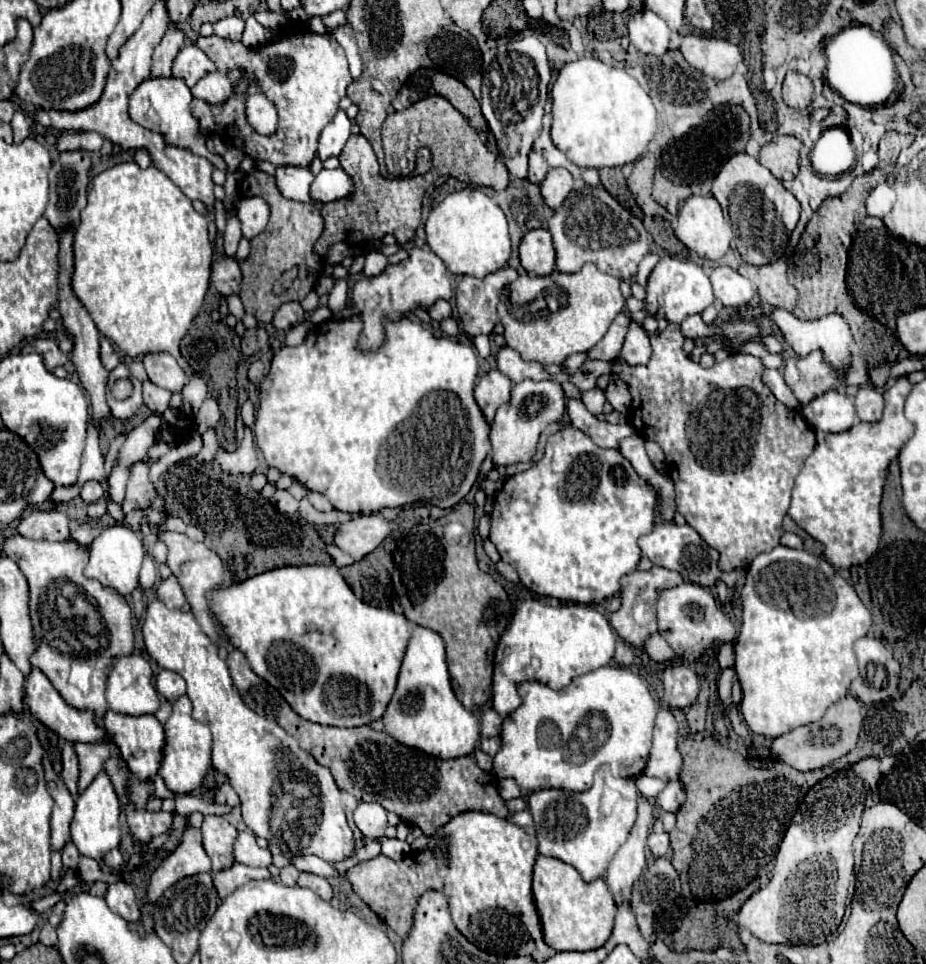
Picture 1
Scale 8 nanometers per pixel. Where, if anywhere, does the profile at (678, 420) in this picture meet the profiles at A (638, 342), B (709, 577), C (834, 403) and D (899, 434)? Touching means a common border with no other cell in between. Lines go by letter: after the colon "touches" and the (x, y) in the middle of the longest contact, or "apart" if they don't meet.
A: touches (641, 363)
B: touches (707, 544)
C: touches (807, 423)
D: touches (798, 474)

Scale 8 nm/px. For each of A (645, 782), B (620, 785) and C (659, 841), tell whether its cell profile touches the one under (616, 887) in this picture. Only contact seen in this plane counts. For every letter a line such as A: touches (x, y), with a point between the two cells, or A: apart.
A: touches (647, 798)
B: touches (627, 838)
C: touches (646, 841)

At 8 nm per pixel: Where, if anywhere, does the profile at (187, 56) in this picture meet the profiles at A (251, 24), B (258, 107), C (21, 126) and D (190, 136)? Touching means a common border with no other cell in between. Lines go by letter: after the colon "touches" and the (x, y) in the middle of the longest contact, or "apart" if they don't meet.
A: apart
B: apart
C: apart
D: touches (182, 79)

